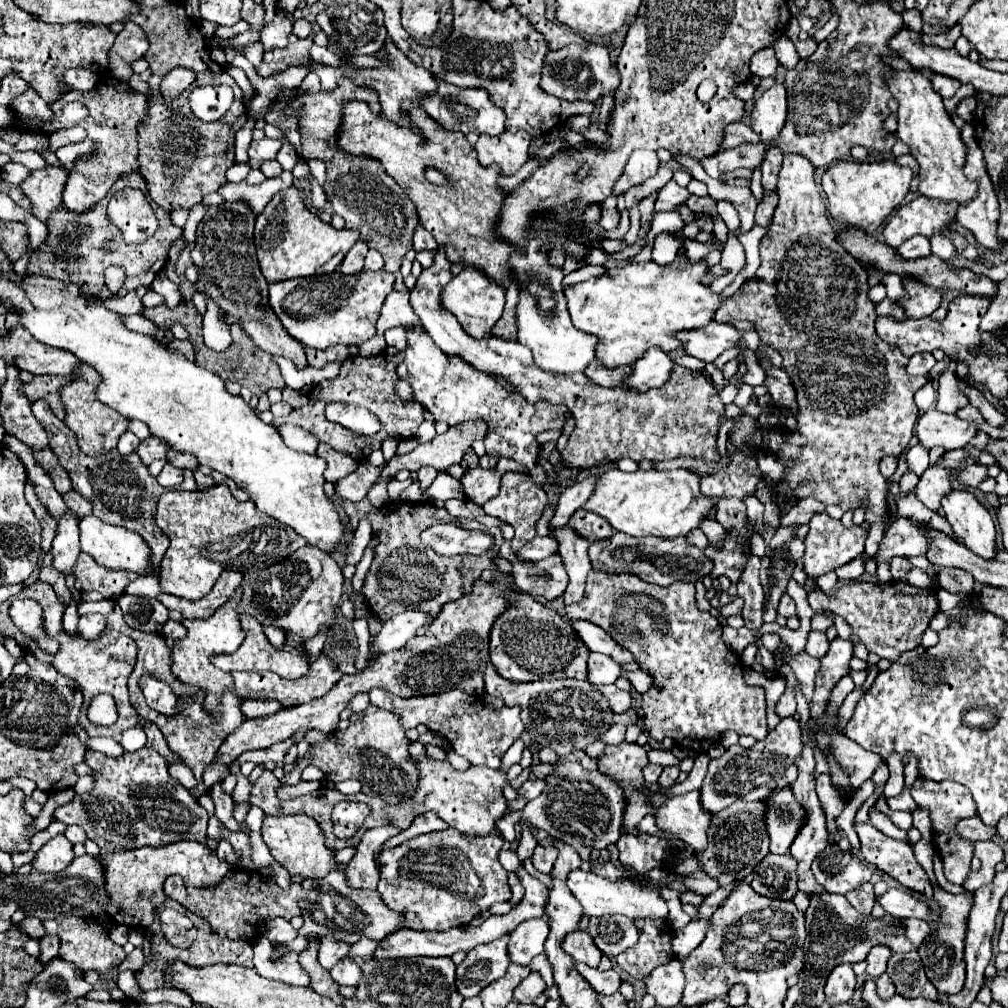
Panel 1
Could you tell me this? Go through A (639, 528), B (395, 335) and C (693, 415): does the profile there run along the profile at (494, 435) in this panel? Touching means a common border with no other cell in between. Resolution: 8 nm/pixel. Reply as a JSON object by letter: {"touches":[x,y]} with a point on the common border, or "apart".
{"A":"apart","B":{"touches":[406,338]},"C":{"touches":[464,360]}}

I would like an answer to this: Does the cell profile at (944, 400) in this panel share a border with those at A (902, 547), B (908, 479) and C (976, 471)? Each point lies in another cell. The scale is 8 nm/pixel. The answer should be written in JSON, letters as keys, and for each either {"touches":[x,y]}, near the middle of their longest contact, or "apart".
{"A":"apart","B":"apart","C":"apart"}

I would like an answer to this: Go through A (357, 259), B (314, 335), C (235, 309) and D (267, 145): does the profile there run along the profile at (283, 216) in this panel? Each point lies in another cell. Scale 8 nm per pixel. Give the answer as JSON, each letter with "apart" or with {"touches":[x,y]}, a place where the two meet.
{"A":{"touches":[346,253]},"B":{"touches":[303,277]},"C":{"touches":[255,252]},"D":"apart"}

